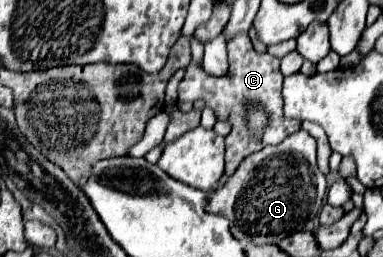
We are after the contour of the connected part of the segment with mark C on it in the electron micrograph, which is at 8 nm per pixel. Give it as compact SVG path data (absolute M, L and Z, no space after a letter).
M248 33L236 35L228 41L228 59L230 59L230 75L228 77L212 77L208 75L202 65L190 61L186 67L184 79L178 85L178 101L196 101L204 99L208 107L212 107L220 121L232 123L232 133L226 137L226 171L238 167L242 157L250 155L248 151L262 149L258 139L254 135L246 135L246 117L242 117L242 107L246 103L258 103L266 109L270 127L276 125L276 129L284 129L286 135L297 131L296 121L287 119L282 115L282 79L280 73L280 59L268 55L268 53L256 53Z

